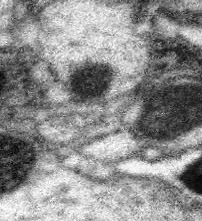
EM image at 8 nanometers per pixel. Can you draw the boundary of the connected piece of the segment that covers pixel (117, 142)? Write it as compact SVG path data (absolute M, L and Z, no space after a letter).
M118 131L104 137L98 137L82 147L82 155L94 157L106 163L116 163L118 159L138 153L142 147L140 142L130 131Z

